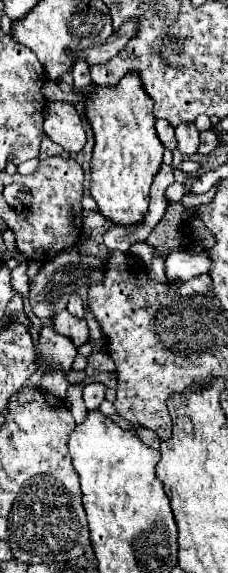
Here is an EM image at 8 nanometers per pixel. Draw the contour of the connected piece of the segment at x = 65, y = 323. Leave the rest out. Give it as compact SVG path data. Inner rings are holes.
M62 310L58 314L54 314L52 318L52 328L54 332L70 338L74 342L74 346L80 346L88 340L88 326L86 320L74 318L68 310Z

